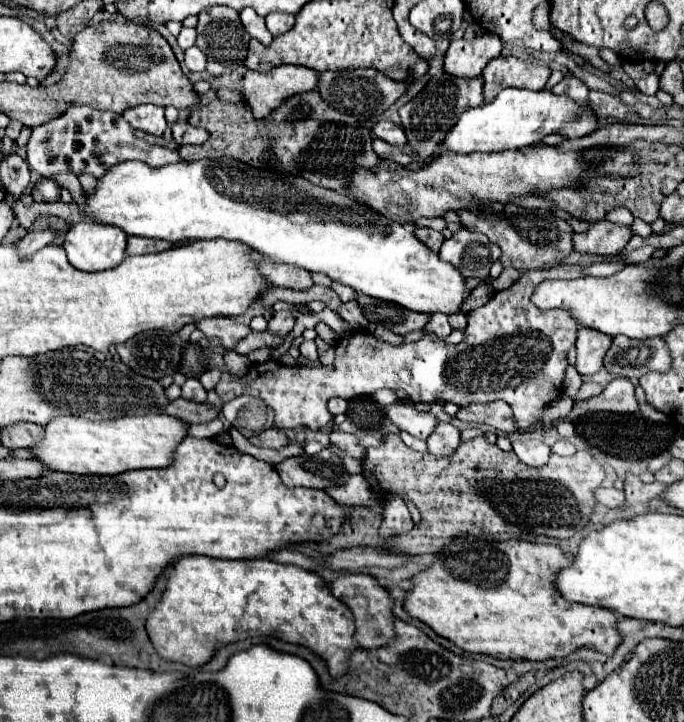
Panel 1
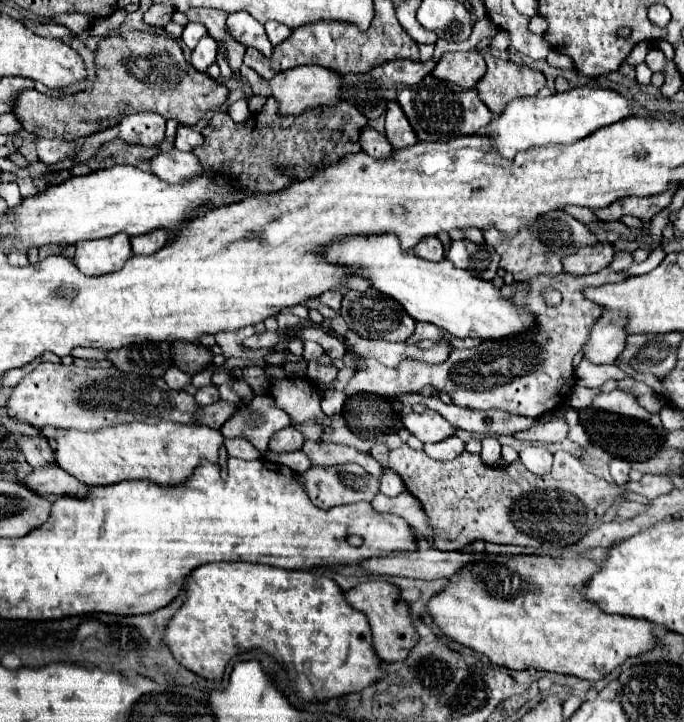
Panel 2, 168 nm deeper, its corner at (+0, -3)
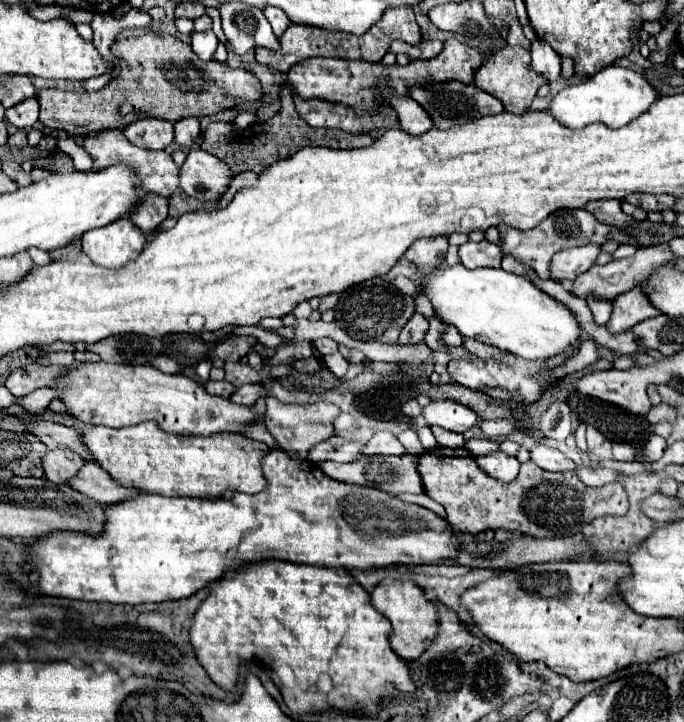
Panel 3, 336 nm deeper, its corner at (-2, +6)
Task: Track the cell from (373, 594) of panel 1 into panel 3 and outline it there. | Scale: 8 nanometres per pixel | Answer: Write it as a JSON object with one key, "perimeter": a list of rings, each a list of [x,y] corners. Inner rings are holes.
{"perimeter":[[[385,578],[371,590],[371,604],[391,622],[393,632],[389,634],[389,644],[391,650],[403,660],[419,658],[437,636],[437,610],[413,580]]]}

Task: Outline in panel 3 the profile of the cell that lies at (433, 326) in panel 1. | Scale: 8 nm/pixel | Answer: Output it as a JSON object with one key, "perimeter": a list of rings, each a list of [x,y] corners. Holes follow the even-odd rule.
{"perimeter":[[[415,312],[415,316],[411,316],[411,320],[401,330],[399,344],[419,344],[423,342],[427,330],[429,330],[429,320],[423,314]]]}

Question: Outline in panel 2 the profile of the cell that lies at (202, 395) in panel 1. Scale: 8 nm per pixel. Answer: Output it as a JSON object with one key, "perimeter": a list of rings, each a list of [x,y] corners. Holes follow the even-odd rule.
{"perimeter":[[[215,385],[201,387],[201,389],[197,389],[195,399],[199,401],[199,405],[201,405],[201,407],[205,407],[205,405],[211,405],[211,403],[219,401],[219,391],[217,391],[217,387],[215,387]]]}

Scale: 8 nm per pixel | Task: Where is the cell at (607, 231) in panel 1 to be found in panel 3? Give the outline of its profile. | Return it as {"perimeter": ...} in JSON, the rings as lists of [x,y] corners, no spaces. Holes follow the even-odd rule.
{"perimeter":[[[585,244],[579,248],[565,248],[557,252],[551,260],[551,278],[553,280],[575,280],[579,274],[587,272],[601,252],[599,244]]]}

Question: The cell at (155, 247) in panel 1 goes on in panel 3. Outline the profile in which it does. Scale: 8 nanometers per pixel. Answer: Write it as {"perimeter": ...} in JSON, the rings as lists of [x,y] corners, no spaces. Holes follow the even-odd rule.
{"perimeter":[[[147,194],[143,198],[143,204],[139,204],[139,208],[135,208],[135,212],[131,212],[129,218],[139,230],[151,234],[167,218],[167,200],[163,196]]]}

